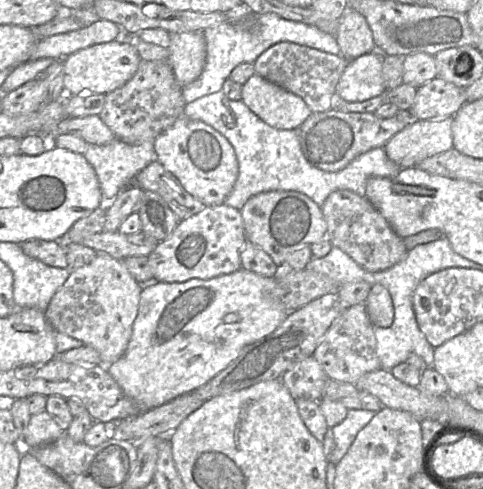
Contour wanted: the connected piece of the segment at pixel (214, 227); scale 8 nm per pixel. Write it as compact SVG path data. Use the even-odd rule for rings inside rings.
M229 205L206 206L201 212L178 222L173 233L160 242L148 256L156 282L186 282L193 278L208 280L231 274L241 268L241 252L246 241L241 212Z

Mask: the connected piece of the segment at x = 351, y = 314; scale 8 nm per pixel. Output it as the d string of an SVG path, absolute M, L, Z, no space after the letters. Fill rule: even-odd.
M365 303L346 309L332 323L317 345L313 357L319 362L329 379L356 384L366 373L380 369L374 325L369 319Z

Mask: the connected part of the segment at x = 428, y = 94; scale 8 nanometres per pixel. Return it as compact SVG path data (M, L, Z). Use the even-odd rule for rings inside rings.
M436 77L417 88L409 112L414 119L440 120L453 117L467 102L465 88Z

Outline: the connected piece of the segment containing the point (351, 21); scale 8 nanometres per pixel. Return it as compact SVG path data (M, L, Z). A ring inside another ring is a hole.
M348 7L340 17L336 33L340 54L348 61L376 50L366 18Z

